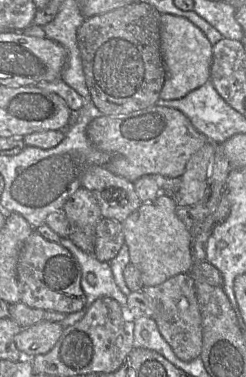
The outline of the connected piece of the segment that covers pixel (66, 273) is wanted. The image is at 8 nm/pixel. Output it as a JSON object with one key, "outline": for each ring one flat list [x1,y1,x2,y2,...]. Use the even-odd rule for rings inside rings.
{"outline":[[37,230,23,243,16,266,21,302,29,307,71,314,82,310,86,296,81,286,81,267,76,257,59,242,51,242]]}

